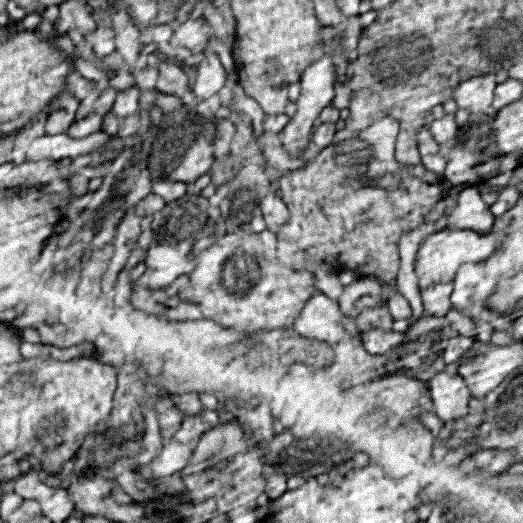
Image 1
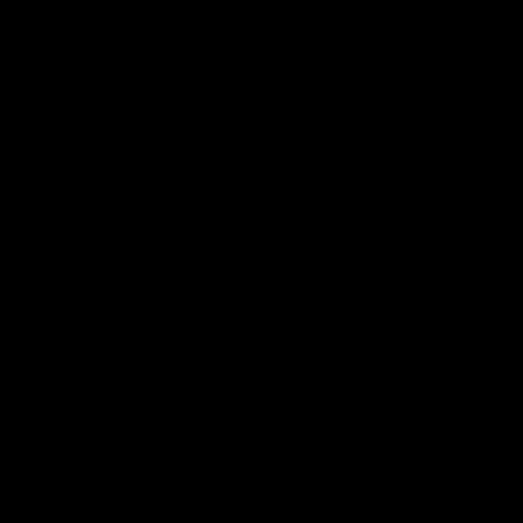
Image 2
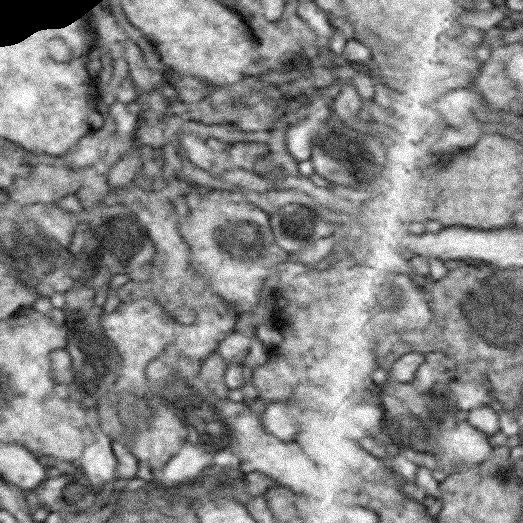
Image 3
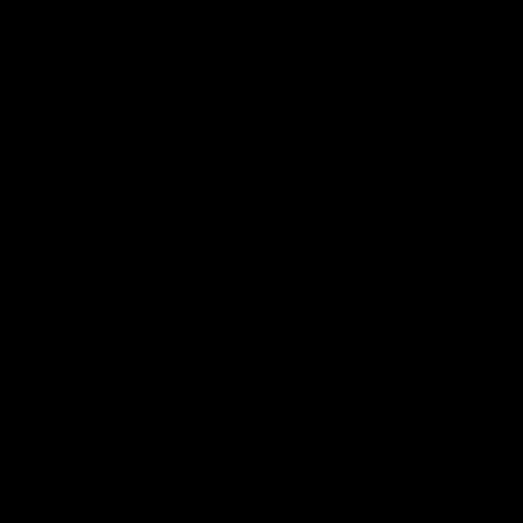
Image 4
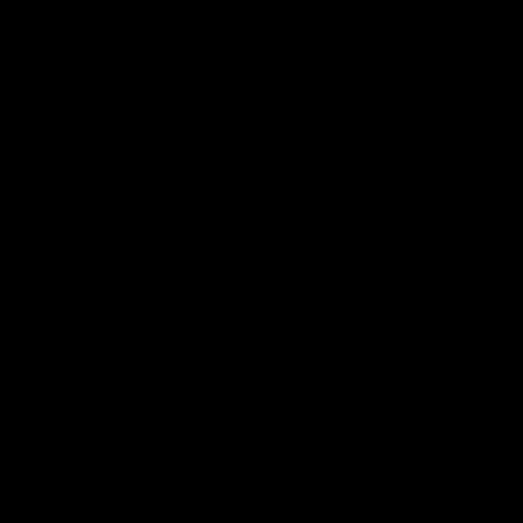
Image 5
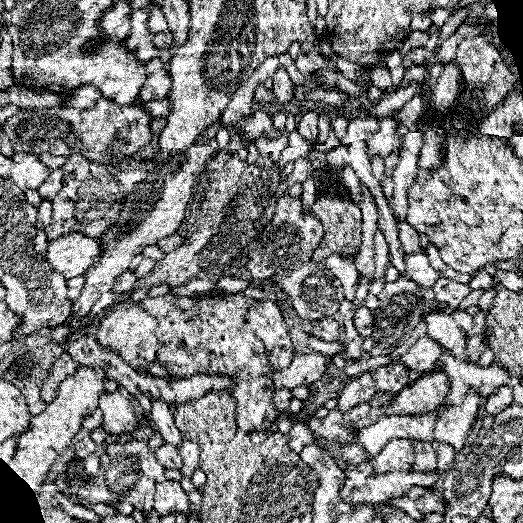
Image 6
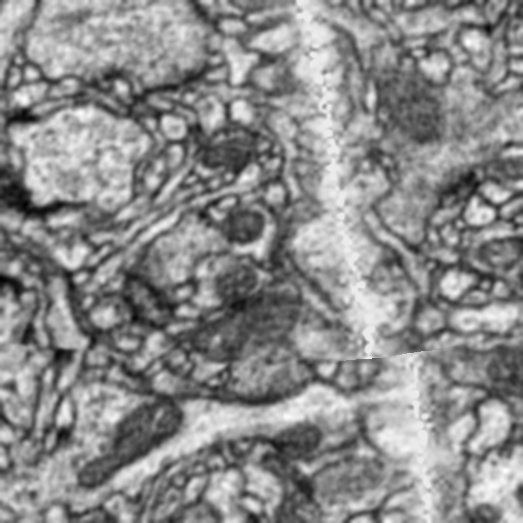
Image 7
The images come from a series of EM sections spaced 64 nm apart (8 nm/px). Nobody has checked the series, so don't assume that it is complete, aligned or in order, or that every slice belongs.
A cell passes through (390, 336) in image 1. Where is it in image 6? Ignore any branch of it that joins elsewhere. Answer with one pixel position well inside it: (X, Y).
(171, 242)

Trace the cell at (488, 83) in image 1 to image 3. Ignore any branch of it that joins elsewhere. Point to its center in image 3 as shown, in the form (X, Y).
(468, 395)

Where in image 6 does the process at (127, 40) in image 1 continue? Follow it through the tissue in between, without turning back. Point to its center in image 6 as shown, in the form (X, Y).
(450, 329)

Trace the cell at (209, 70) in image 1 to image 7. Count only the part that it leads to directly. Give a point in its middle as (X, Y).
(242, 114)

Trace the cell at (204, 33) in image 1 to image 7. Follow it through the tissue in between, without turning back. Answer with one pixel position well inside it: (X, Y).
(280, 39)

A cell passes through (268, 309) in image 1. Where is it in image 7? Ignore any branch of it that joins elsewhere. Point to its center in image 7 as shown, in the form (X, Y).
(215, 290)

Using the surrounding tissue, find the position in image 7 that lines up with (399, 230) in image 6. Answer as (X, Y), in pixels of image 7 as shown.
(147, 198)

